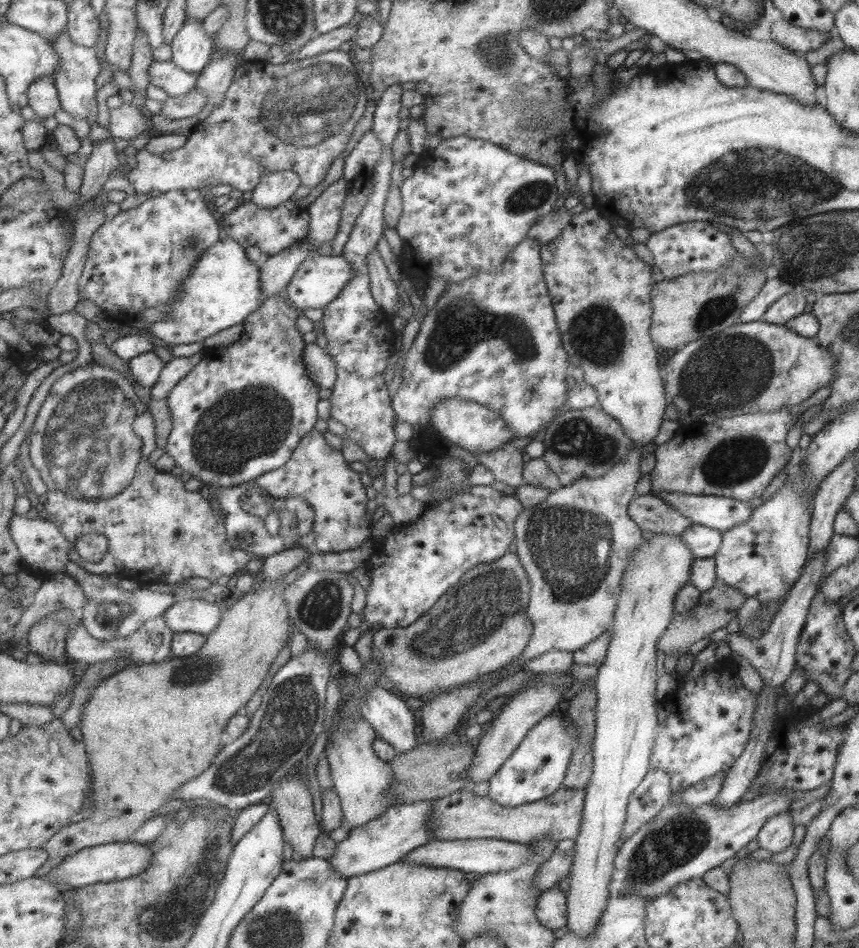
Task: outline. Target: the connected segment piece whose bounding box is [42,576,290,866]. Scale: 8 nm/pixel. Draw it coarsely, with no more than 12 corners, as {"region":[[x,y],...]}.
{"region":[[282,576],[193,656],[82,704],[95,811],[49,866],[125,841],[207,768],[288,638]]}

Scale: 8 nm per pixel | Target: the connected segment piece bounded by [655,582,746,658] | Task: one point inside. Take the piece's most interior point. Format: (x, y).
(715, 607)

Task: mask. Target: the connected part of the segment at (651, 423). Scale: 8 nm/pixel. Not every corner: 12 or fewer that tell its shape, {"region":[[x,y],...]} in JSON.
{"region":[[595,206],[541,244],[571,368],[633,443],[668,400],[650,266]]}

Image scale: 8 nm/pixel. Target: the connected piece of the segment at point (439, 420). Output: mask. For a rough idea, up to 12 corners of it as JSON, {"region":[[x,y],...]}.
{"region":[[439,399],[428,421],[467,453],[489,452],[513,437],[471,399]]}

